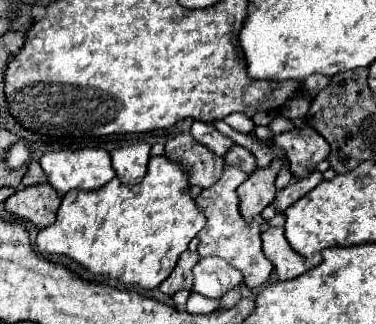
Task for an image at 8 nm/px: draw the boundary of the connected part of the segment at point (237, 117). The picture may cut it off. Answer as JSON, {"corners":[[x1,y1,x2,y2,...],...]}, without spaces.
{"corners":[[232,113,223,119,232,129,247,133,253,131,254,123,251,118,246,117,242,113]]}

